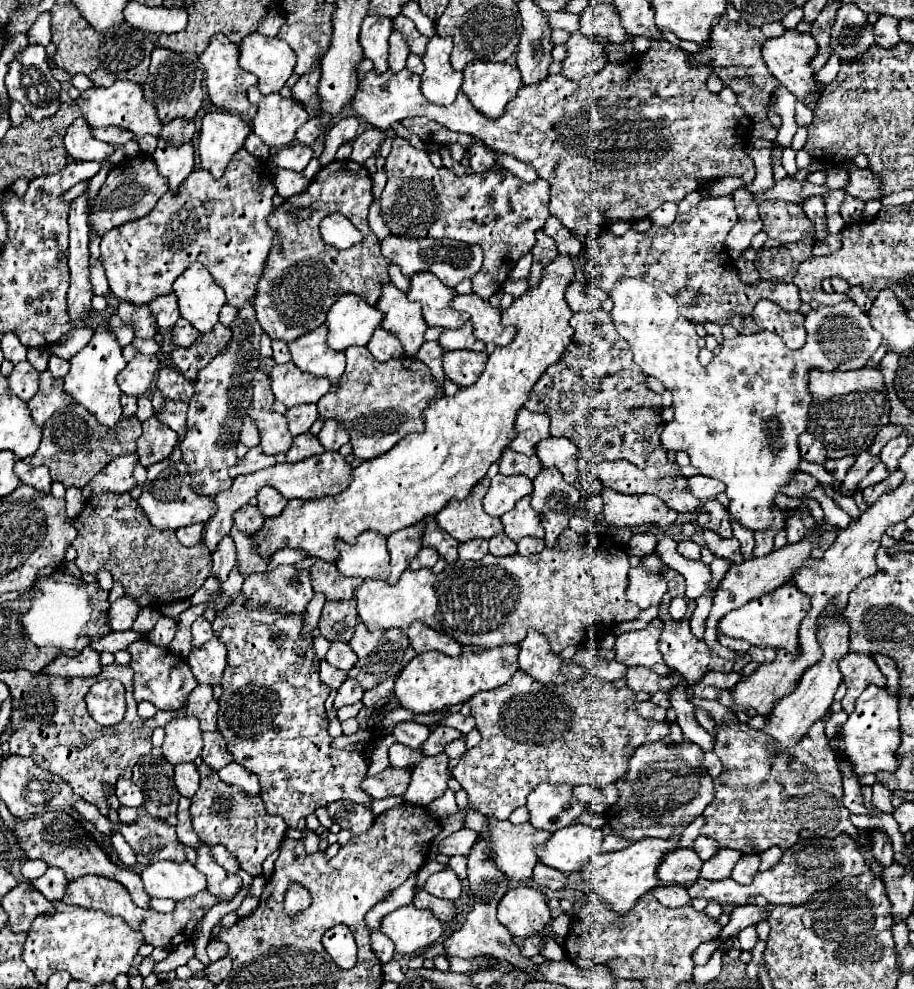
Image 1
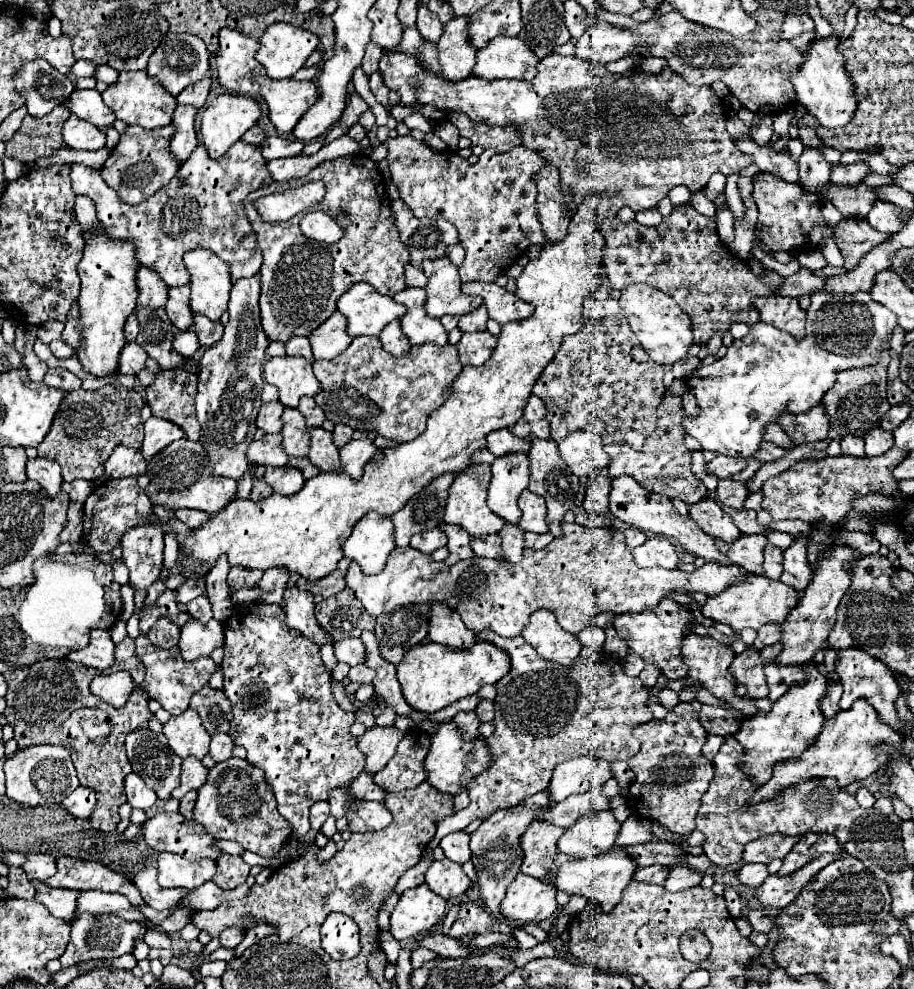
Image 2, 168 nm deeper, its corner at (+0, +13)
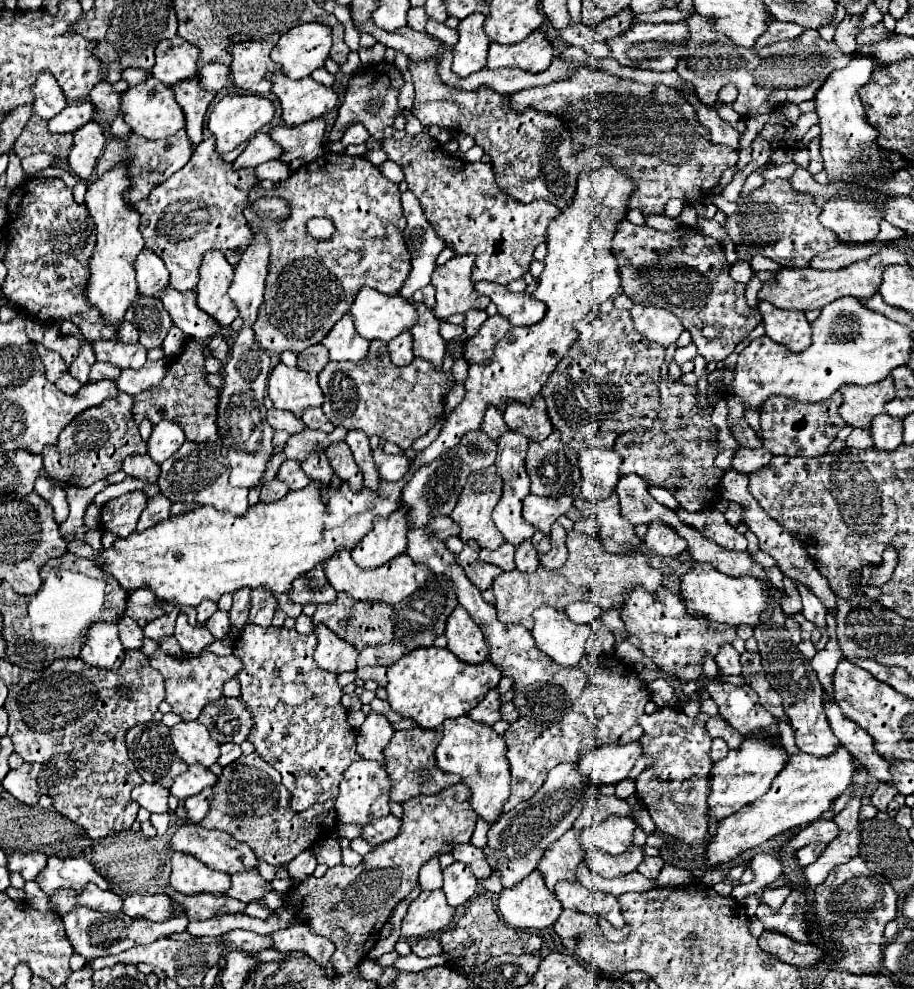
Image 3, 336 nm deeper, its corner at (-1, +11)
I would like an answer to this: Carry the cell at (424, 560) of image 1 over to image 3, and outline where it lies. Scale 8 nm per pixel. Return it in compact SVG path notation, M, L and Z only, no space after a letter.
M436 516L426 524L426 530L436 538L436 540L448 540L452 536L458 536L458 526L448 518L448 516Z

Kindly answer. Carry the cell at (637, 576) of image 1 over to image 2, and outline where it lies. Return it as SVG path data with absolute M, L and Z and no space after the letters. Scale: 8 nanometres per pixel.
M653 536L647 538L647 542L643 546L637 546L633 550L635 562L643 568L651 568L651 566L661 566L667 570L673 570L679 564L679 556L677 556L677 548L675 544L665 538L665 536Z

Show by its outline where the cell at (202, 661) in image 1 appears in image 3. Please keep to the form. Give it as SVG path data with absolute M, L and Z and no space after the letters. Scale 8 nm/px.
M178 614L174 636L180 642L182 652L186 656L200 656L216 640L210 634L208 628L204 628L204 626L192 626L188 622L188 616L186 614Z

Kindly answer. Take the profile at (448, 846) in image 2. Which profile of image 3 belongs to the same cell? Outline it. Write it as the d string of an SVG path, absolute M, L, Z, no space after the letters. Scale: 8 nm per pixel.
M456 844L452 848L452 856L454 856L454 860L468 864L476 878L486 878L492 874L492 868L486 864L486 860L482 856L482 850L476 848L474 844Z

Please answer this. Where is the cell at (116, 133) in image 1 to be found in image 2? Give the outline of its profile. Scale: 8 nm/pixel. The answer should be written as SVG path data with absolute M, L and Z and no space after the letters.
M75 88L73 94L63 102L63 106L77 118L97 126L109 128L115 120L113 112L103 104L103 98L97 90L79 90Z

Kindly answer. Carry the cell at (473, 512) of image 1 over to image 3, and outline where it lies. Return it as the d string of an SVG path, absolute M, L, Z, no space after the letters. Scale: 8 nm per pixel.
M488 466L486 470L478 470L478 472L472 472L468 476L468 482L466 486L462 488L460 492L460 498L458 498L458 504L456 508L452 510L450 518L460 526L460 538L466 542L466 540L476 540L482 548L498 548L502 542L504 542L504 536L498 532L498 528L494 526L492 522L492 510L496 506L496 502L500 500L500 494L502 494L502 484L500 484L500 476L496 472L494 466Z

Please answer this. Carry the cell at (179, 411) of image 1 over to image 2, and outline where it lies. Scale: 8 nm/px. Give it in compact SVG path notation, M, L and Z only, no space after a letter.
M161 370L155 382L145 388L145 400L157 418L181 426L189 440L201 438L201 426L195 416L197 376L185 370Z

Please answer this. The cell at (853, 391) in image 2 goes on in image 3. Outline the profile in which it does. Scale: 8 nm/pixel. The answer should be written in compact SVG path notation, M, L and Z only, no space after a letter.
M892 376L878 384L870 386L856 386L846 384L840 388L842 394L842 406L838 408L838 414L844 418L844 422L852 428L870 430L872 420L886 412L884 406L894 398L894 384Z

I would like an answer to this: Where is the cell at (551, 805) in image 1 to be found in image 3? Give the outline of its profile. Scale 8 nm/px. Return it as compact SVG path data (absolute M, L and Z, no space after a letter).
M638 742L624 746L602 746L578 760L578 772L596 784L616 784L628 776L640 752Z

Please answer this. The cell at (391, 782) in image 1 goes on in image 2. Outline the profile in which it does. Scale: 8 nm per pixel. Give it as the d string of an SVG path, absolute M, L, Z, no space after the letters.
M409 730L397 746L395 756L389 764L377 774L375 784L385 792L403 792L409 788L417 788L427 780L423 760L431 746L431 736L421 730Z

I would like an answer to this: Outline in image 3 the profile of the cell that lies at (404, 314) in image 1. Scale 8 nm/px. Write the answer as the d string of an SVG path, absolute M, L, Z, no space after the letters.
M414 300L410 302L418 310L418 322L410 328L410 334L414 338L414 356L426 358L434 362L434 366L442 366L446 340L438 332L440 320L434 316L434 312L426 304L414 302Z

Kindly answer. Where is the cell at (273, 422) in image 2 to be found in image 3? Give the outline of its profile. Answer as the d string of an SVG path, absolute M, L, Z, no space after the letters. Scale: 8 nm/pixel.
M270 408L266 412L266 420L274 430L286 430L288 434L296 434L296 432L302 432L306 428L300 418L296 418L292 412L286 412L286 410Z

